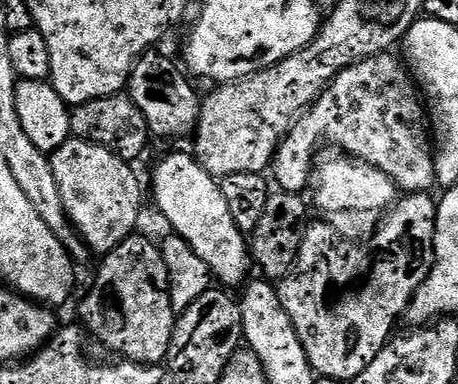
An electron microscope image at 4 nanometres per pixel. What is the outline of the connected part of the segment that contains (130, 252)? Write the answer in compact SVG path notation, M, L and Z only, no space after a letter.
M136 233L121 241L121 245L114 247L108 255L102 256L100 263L103 264L95 275L95 284L79 307L80 317L87 319L88 325L95 330L96 337L124 360L144 365L162 364L167 358L177 312L171 304L171 294L167 292L167 270L160 244L146 239L142 233Z

